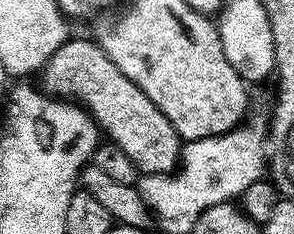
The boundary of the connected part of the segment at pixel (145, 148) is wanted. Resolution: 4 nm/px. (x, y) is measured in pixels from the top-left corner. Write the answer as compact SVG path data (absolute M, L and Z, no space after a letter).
M69 37L44 62L43 75L45 83L43 86L53 96L81 104L84 110L95 119L96 126L101 132L111 142L116 143L118 149L122 149L122 153L130 157L130 161L134 161L140 175L166 175L175 172L179 167L182 140L180 134L174 129L174 125L166 121L166 113L162 113L162 109L158 109L158 105L154 105L154 101L150 101L150 97L146 97L146 93L142 93L142 89L138 89L138 85L134 85L134 81L130 81L126 73L122 73L122 69L118 69L118 65L114 65L114 61L110 61L110 57L106 57L106 53L91 38Z

